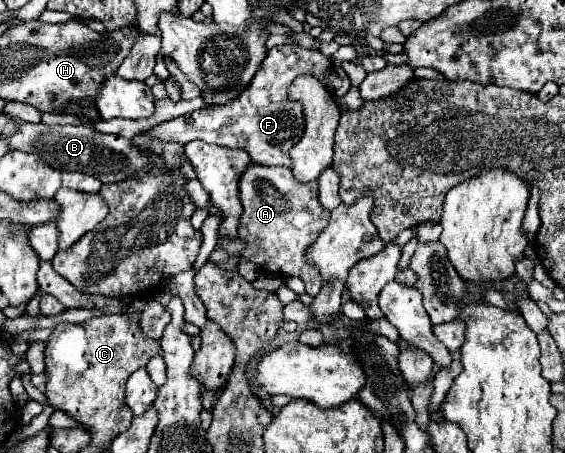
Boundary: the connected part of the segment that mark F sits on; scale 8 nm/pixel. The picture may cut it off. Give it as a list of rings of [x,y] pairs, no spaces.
[[[297,45],[273,47],[263,59],[251,85],[247,87],[247,91],[243,91],[239,99],[221,107],[199,109],[183,117],[169,119],[147,131],[147,135],[159,137],[161,141],[177,141],[181,145],[201,139],[205,143],[215,143],[229,149],[243,149],[249,153],[251,161],[259,165],[291,167],[289,149],[297,143],[297,139],[301,139],[305,119],[303,119],[303,107],[287,97],[287,89],[293,83],[293,79],[303,73],[311,73],[325,83],[325,73],[329,67],[331,67],[329,59],[319,51],[303,49]]]

